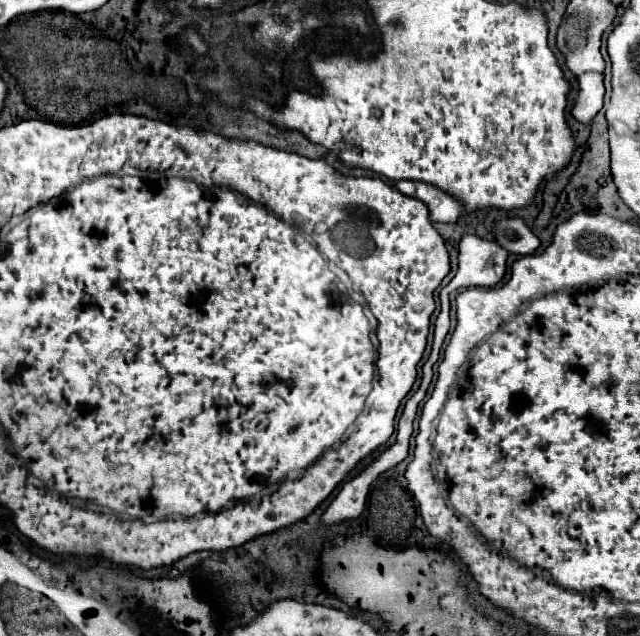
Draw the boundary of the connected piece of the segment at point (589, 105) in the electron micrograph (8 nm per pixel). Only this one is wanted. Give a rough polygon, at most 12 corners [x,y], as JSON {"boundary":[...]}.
{"boundary":[[582,73],[572,115],[590,123],[602,109],[604,75]]}

